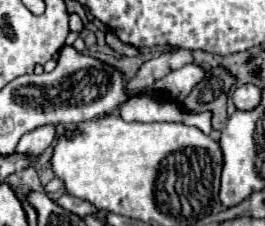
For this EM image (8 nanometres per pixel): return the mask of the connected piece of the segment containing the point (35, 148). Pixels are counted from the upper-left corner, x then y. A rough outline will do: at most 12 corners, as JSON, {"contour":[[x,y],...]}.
{"contour":[[52,124],[24,134],[16,146],[22,156],[34,158],[54,140]]}

